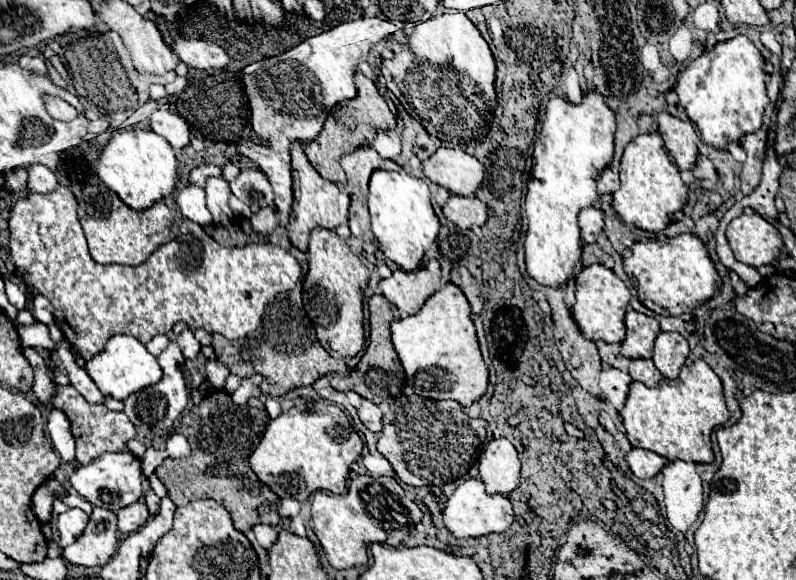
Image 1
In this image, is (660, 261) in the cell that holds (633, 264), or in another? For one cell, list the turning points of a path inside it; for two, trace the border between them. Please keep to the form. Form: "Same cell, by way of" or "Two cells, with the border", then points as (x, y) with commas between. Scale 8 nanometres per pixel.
Same cell, by way of (646, 265)

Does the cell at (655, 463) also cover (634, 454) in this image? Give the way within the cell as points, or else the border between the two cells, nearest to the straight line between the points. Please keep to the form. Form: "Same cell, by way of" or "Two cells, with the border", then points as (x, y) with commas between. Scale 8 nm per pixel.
Same cell, by way of (645, 461)

